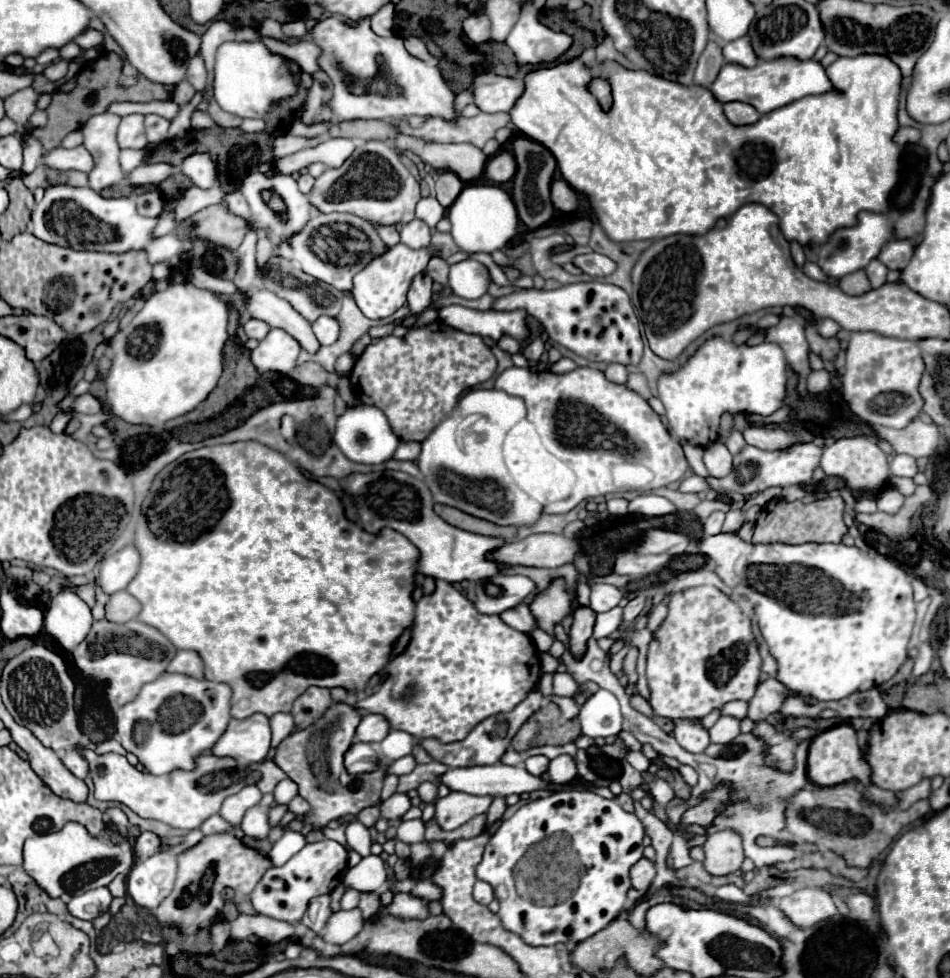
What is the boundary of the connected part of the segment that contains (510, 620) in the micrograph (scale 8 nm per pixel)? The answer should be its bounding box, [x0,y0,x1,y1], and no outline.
[500,603,538,633]

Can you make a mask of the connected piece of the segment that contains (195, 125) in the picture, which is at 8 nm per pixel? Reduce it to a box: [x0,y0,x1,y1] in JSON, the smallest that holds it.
[190,109,216,129]

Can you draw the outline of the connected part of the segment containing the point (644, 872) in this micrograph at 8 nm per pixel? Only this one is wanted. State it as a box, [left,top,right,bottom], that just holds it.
[630,857,656,893]

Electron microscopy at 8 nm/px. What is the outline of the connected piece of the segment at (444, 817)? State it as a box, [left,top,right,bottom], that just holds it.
[434,793,492,831]

